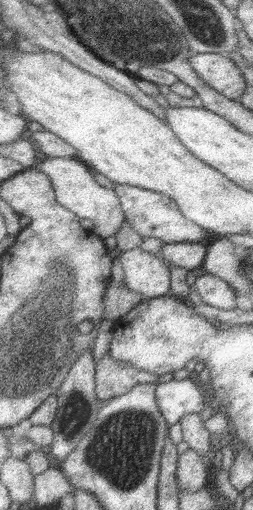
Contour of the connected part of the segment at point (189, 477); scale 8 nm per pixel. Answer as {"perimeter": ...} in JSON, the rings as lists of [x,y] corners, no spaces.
{"perimeter":[[[186,450],[178,456],[178,486],[180,490],[188,490],[188,492],[196,492],[206,484],[208,474],[212,474],[210,470],[210,458],[202,458],[196,450]]]}

